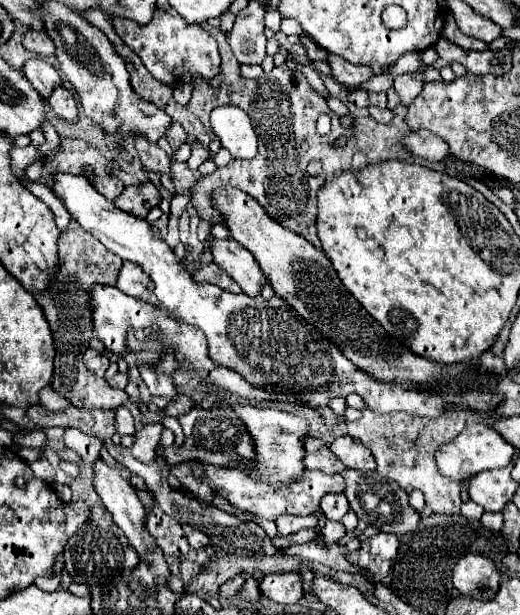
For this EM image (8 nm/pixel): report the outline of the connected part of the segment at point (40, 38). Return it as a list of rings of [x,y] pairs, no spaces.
[[[29,29],[23,37],[23,47],[31,53],[43,55],[43,57],[51,57],[55,53],[55,43],[51,43],[49,35],[45,31],[33,31]]]

